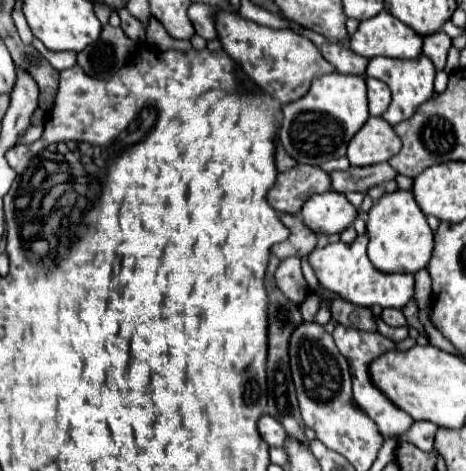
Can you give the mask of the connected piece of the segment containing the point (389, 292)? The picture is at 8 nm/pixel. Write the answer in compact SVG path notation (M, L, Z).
M362 234L354 242L344 244L328 244L324 248L316 248L310 256L308 262L318 278L318 282L338 294L342 300L348 300L356 306L382 306L382 308L402 308L412 296L414 296L414 274L384 274L378 272L372 262L368 260L366 254L368 246L368 236Z

